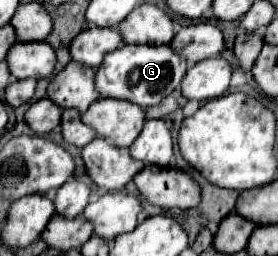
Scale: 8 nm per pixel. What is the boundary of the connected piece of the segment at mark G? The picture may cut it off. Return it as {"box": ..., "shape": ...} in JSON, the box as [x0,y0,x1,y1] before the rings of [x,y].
{"box":[97,45,187,107],"shape":[[[123,45],[105,57],[97,69],[97,91],[101,97],[127,99],[141,107],[161,103],[169,93],[173,93],[187,73],[185,59],[171,49],[171,45]]]}

